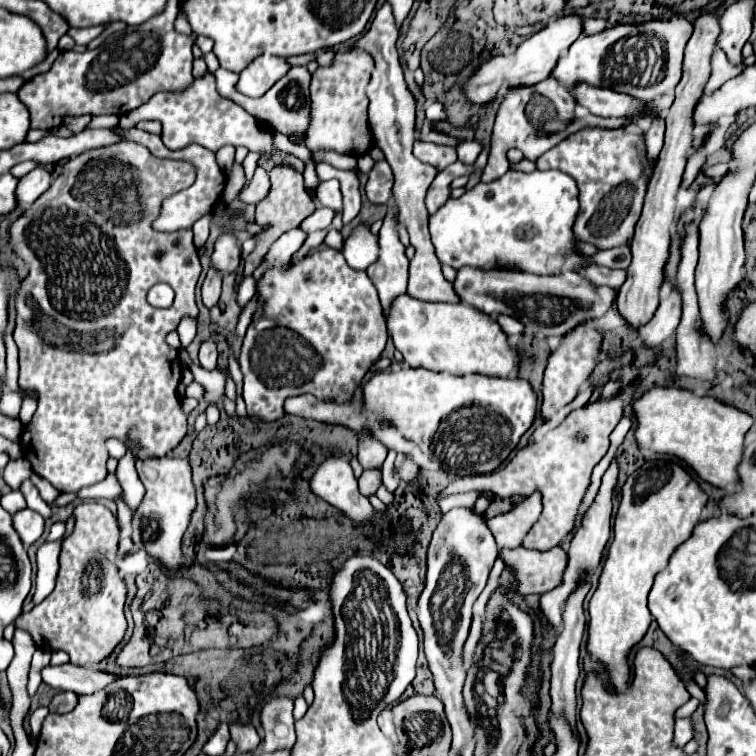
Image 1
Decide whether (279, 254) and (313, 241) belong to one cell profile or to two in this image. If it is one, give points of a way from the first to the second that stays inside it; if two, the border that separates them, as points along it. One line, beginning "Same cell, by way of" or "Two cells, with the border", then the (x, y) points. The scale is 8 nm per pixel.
Two cells, with the border (290, 264), (290, 259), (297, 251), (299, 251), (299, 249), (306, 241), (308, 235)

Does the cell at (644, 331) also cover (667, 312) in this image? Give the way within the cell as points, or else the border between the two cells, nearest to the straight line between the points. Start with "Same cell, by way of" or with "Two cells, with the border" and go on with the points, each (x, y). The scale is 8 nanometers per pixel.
Same cell, by way of (656, 327)

